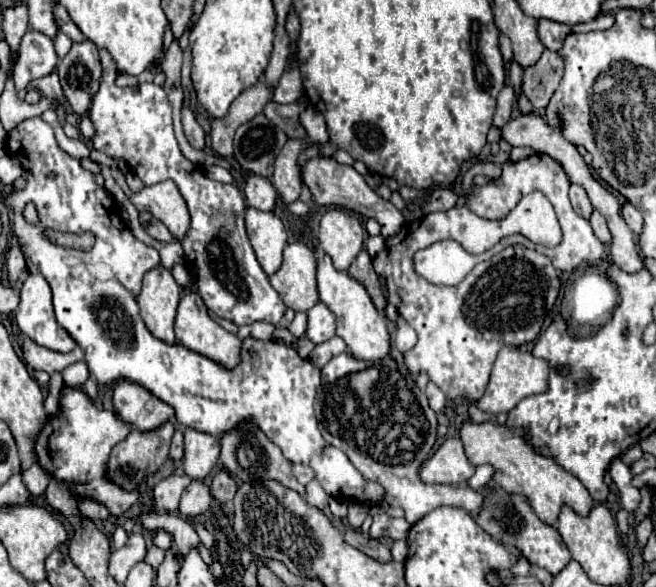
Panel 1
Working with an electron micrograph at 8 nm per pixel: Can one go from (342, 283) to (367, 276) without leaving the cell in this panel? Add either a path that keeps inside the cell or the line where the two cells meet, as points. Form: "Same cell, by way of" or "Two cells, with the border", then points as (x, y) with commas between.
Two cells, with the border (347, 272), (350, 277), (353, 277), (364, 286), (376, 309), (384, 313)

